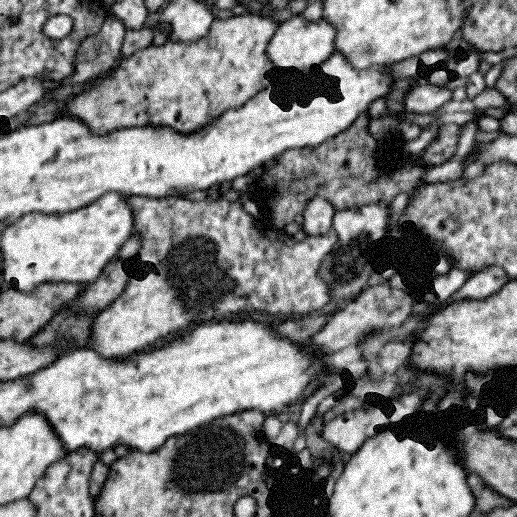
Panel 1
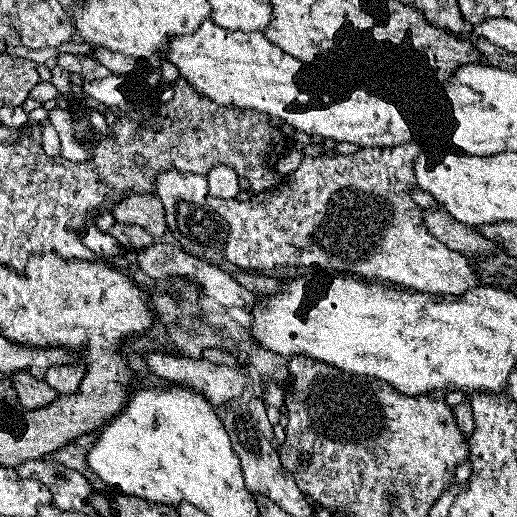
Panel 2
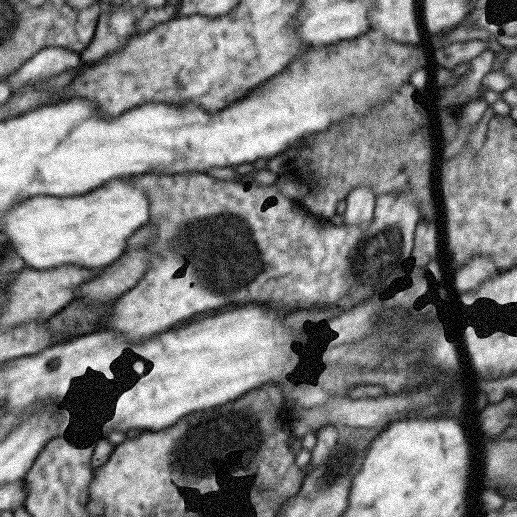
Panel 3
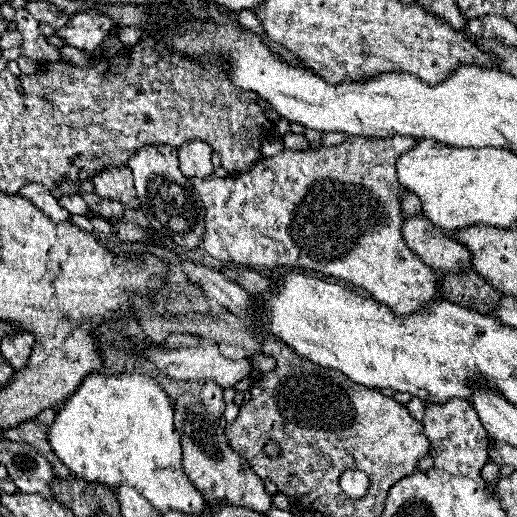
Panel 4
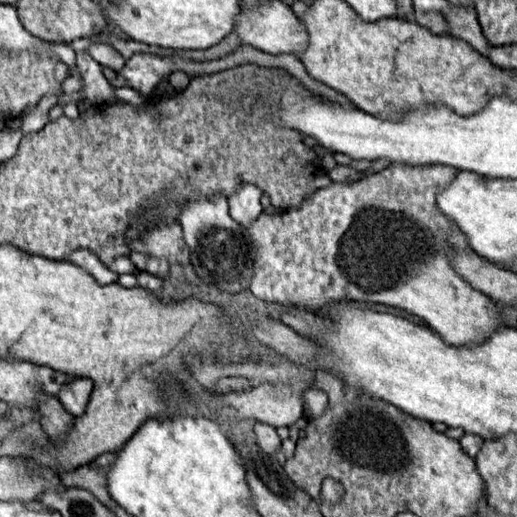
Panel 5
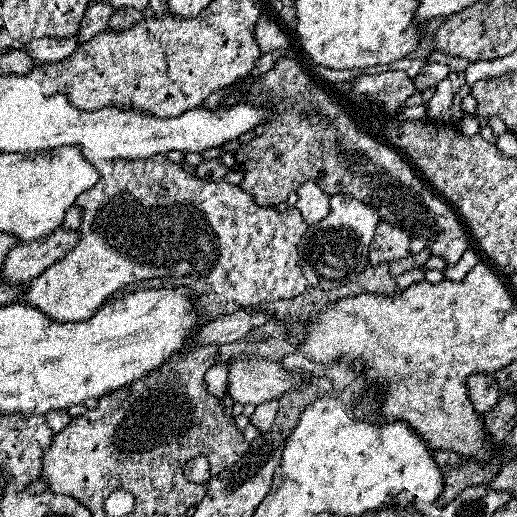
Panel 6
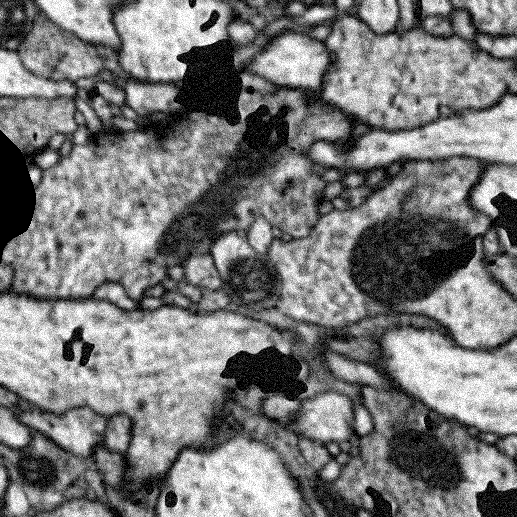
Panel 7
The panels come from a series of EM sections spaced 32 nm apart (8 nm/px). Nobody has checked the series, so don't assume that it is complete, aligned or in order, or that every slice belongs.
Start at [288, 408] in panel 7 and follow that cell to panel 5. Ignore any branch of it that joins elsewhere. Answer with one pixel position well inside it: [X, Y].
[225, 385]

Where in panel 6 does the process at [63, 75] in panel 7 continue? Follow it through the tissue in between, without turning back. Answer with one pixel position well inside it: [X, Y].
[490, 29]

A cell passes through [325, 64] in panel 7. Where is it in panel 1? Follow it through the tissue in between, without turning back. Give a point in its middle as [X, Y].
[296, 45]

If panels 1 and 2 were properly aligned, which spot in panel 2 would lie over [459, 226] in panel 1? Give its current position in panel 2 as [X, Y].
[64, 207]

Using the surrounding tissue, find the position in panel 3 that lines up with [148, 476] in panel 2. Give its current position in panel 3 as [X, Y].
[453, 493]

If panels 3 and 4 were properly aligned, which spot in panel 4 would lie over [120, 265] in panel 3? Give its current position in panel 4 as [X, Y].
[423, 227]

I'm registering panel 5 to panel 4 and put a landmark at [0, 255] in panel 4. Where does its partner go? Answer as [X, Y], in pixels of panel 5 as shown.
[49, 315]

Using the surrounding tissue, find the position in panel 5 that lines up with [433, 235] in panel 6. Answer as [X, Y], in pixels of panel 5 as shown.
[128, 238]

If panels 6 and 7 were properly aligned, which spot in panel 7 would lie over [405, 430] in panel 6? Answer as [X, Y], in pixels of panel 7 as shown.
[180, 458]

